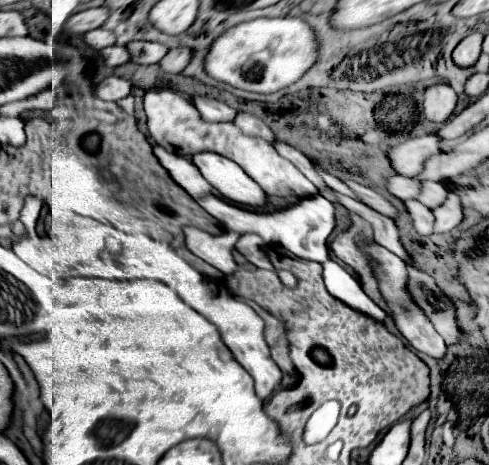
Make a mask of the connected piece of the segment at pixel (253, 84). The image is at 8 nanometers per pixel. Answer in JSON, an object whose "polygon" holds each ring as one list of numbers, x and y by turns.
{"polygon":[[256,18,230,28,212,44,206,72,234,88,272,94,298,82,318,62,318,38,312,26,300,18]]}

